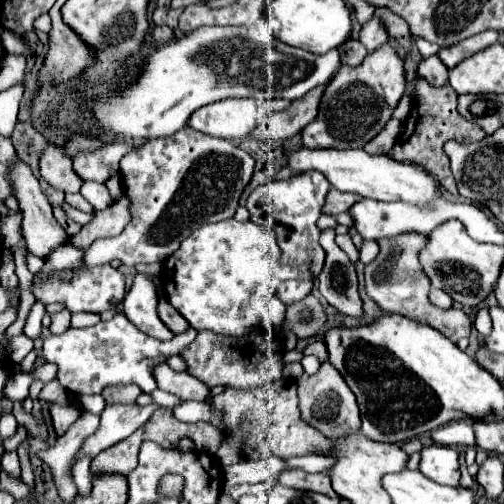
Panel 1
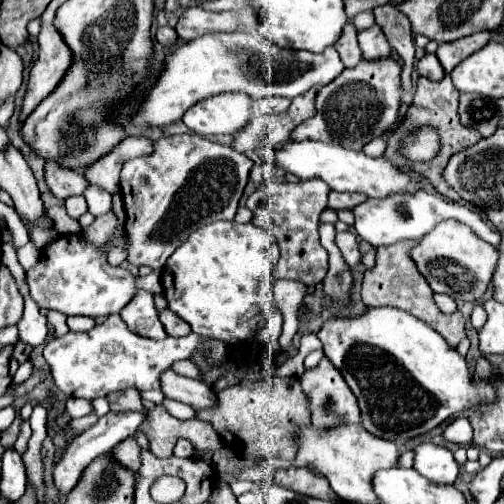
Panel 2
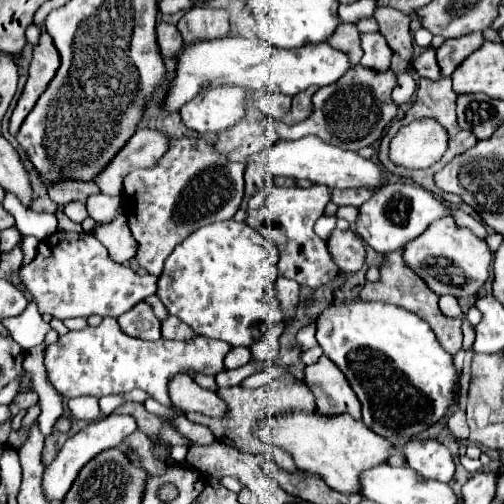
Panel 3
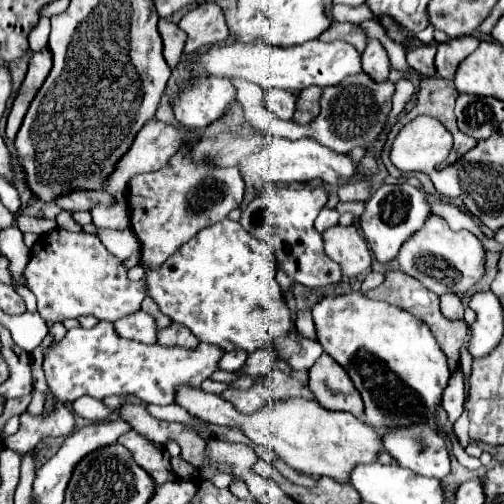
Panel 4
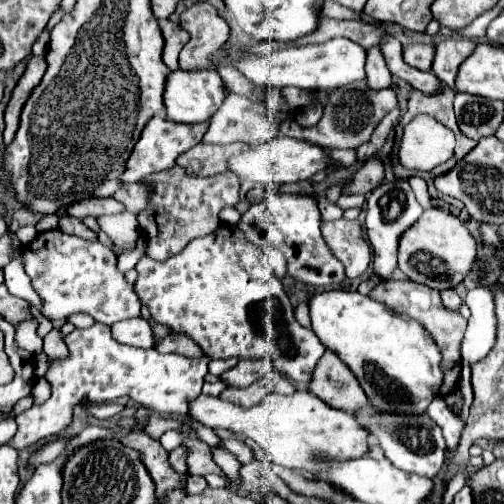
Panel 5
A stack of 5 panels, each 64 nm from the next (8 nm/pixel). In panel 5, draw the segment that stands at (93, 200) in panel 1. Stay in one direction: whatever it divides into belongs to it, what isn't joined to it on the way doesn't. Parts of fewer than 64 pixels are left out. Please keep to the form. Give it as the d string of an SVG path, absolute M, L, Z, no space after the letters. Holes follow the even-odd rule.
M124 210L114 216L98 216L96 218L102 232L106 232L118 246L134 248L136 240L140 238L140 230L136 224L136 214Z

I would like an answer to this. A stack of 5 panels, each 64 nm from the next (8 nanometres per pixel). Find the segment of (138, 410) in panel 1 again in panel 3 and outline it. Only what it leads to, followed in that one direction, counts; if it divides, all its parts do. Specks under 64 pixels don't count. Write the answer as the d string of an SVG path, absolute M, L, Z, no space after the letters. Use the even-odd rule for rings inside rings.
M110 414L110 416L100 418L100 420L90 422L84 430L80 430L72 438L68 438L68 442L62 446L62 450L54 458L54 462L50 466L46 466L46 470L44 470L44 492L46 492L46 498L50 502L52 500L62 500L66 496L66 492L70 490L72 482L76 480L78 472L84 468L84 464L88 464L94 456L98 456L100 452L104 452L108 448L118 448L122 444L122 440L126 436L130 436L134 430L136 430L134 416Z

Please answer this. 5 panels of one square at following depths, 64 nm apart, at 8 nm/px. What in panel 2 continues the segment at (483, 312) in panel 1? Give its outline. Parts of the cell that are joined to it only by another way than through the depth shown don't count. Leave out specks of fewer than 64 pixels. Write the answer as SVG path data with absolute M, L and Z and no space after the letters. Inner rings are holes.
M476 305L471 313L471 324L475 330L479 330L487 321L487 314L482 305Z

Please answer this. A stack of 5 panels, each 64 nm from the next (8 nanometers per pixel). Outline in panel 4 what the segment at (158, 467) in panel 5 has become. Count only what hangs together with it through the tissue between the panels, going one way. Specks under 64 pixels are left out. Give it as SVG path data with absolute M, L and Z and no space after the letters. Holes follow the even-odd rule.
M132 430L120 436L118 442L132 452L136 464L142 466L156 484L164 484L164 480L170 480L174 476L170 468L170 454L162 444L156 444Z

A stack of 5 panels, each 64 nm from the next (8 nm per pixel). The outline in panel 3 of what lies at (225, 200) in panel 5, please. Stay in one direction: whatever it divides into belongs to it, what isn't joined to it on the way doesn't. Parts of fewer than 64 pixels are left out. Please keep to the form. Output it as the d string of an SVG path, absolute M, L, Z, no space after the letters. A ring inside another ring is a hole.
M182 136L170 140L166 154L156 162L156 166L136 168L130 174L126 174L124 190L122 190L122 194L126 196L122 206L130 206L126 208L126 218L128 218L130 232L138 242L136 256L134 256L136 264L140 268L146 268L150 274L160 276L166 258L194 230L212 222L230 220L236 214L244 196L244 168L246 166L242 162L230 162L222 152L218 152L212 146L212 142L196 136Z

